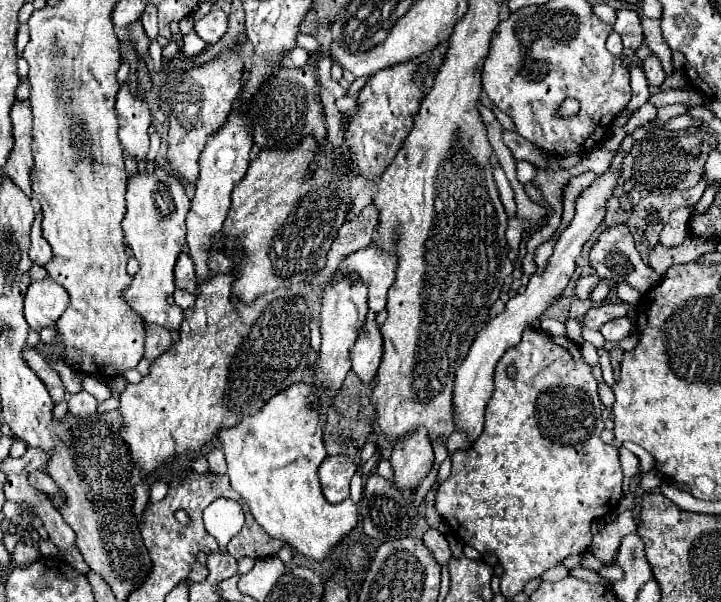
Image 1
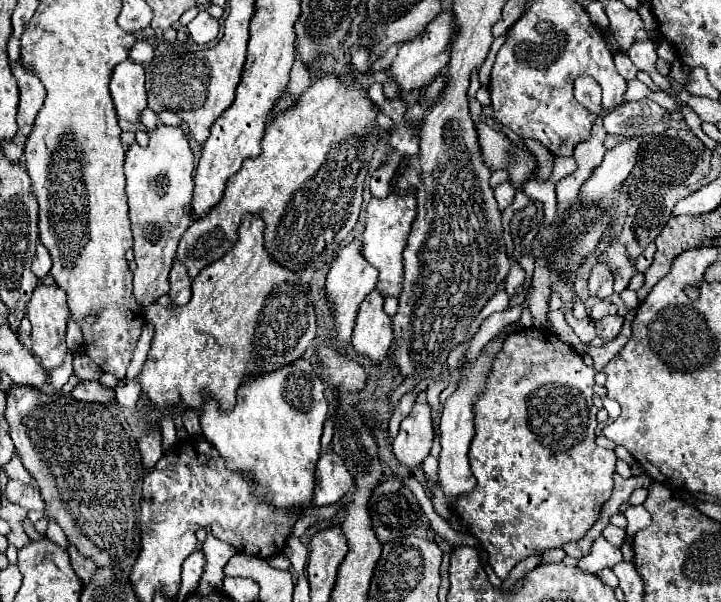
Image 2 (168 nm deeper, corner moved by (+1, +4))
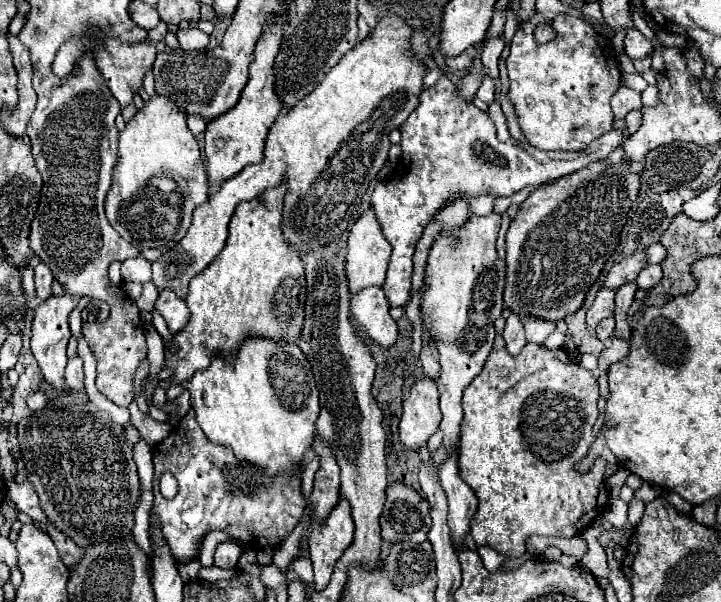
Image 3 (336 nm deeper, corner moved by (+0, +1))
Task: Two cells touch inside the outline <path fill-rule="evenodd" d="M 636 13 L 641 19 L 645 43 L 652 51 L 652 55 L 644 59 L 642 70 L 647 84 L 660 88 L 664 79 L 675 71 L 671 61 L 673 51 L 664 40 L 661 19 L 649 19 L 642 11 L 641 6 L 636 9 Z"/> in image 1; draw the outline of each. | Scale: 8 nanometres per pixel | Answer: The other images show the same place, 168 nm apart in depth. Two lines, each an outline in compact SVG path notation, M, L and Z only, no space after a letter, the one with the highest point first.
M641 6L636 9L636 13L641 19L646 45L650 47L650 51L655 53L660 60L665 75L670 76L675 71L671 61L673 51L671 51L668 43L664 40L661 31L661 19L649 19L642 11Z
M652 53L652 55L644 59L643 64L642 70L646 76L647 84L660 88L660 85L663 84L663 81L667 75L665 75L658 57L655 55L655 53Z

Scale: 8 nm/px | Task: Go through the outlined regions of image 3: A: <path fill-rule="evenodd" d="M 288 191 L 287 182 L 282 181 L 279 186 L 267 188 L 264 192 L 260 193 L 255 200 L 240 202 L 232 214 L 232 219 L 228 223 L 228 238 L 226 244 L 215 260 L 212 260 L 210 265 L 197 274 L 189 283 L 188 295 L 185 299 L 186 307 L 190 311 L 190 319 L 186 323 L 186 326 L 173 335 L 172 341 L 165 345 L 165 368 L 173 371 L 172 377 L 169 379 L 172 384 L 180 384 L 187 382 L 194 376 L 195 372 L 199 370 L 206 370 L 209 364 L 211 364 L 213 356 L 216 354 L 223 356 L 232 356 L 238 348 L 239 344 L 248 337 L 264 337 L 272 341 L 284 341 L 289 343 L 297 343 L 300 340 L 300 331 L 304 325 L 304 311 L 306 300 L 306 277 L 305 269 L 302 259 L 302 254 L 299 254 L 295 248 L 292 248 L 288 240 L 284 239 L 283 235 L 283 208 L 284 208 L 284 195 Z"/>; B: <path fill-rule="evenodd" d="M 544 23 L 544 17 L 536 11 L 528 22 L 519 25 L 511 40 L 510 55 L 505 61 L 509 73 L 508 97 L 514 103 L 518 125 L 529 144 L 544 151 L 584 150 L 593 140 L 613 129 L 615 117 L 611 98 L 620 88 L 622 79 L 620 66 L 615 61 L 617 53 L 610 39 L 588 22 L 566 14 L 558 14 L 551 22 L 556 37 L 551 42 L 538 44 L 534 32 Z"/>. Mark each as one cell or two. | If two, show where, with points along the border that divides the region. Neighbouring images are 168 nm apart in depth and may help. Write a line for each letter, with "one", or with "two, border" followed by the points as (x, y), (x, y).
A: one
B: one

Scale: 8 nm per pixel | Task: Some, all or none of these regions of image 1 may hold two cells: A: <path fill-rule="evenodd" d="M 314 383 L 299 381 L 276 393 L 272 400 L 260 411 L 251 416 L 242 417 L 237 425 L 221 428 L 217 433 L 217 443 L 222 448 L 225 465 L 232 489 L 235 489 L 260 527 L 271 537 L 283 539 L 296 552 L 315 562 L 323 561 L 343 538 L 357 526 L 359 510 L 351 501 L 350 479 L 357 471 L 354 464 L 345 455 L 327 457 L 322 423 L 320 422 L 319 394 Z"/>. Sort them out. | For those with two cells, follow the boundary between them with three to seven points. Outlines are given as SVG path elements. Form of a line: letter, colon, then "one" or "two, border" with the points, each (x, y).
A: two, border (326, 455), (317, 469), (319, 487), (323, 497), (333, 503), (349, 498)

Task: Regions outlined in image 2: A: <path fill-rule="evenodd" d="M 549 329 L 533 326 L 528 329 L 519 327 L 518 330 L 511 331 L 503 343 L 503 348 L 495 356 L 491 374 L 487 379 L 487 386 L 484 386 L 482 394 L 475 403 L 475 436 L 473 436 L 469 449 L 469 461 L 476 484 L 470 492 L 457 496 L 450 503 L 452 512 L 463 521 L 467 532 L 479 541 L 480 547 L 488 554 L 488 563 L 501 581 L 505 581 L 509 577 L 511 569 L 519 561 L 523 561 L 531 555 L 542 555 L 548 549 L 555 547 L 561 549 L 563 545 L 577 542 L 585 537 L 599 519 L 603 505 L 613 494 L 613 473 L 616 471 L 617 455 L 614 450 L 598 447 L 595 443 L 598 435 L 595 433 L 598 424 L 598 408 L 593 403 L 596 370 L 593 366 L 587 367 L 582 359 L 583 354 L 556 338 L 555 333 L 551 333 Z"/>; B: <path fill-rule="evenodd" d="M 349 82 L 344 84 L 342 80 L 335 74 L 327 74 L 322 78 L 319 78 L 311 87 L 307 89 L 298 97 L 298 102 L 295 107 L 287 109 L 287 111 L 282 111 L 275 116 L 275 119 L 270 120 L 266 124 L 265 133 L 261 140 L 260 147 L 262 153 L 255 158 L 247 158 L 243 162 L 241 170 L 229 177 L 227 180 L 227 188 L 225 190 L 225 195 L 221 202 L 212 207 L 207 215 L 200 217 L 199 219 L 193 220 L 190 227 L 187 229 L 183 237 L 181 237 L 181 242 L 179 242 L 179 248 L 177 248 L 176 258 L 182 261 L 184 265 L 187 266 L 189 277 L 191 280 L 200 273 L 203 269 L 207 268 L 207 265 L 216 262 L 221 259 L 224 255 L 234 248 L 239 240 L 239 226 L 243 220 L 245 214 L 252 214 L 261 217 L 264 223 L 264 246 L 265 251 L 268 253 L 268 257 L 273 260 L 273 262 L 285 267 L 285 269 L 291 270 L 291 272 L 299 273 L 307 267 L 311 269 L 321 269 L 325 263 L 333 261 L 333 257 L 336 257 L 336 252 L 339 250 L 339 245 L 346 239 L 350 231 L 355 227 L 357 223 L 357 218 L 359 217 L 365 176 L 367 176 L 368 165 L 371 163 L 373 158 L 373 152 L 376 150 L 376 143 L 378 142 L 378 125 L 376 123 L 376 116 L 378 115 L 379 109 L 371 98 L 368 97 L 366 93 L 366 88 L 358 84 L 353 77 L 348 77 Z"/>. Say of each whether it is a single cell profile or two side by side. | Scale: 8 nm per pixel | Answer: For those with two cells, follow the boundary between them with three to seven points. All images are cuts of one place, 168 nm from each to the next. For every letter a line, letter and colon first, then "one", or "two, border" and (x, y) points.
A: one
B: one

